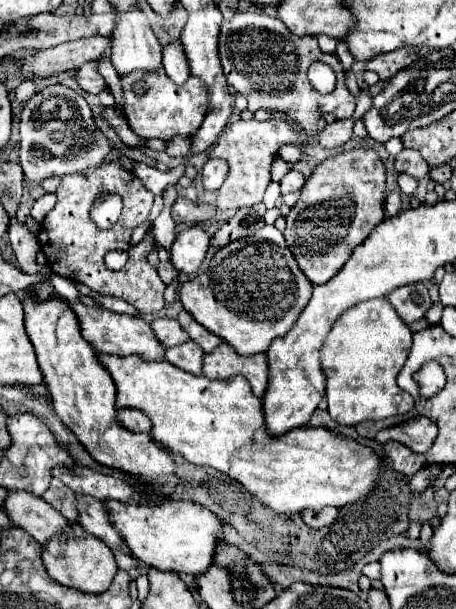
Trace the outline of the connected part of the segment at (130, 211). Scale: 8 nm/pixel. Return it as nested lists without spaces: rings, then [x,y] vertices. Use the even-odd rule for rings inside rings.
[[[109,162],[93,166],[93,170],[85,170],[81,174],[63,176],[57,188],[57,204],[45,216],[37,234],[41,248],[49,258],[51,270],[59,276],[71,278],[73,282],[81,282],[99,294],[123,298],[141,314],[157,314],[159,310],[163,310],[165,284],[159,278],[155,266],[147,260],[147,254],[153,250],[151,234],[147,234],[137,246],[131,246],[131,234],[135,226],[147,220],[153,206],[153,198],[153,192],[147,190],[143,182],[131,170],[125,170],[119,162]],[[103,190],[105,194],[117,194],[123,200],[121,218],[107,230],[97,228],[89,214],[93,202],[103,196]],[[111,250],[129,252],[129,262],[121,270],[109,270],[105,266],[105,254]]]

